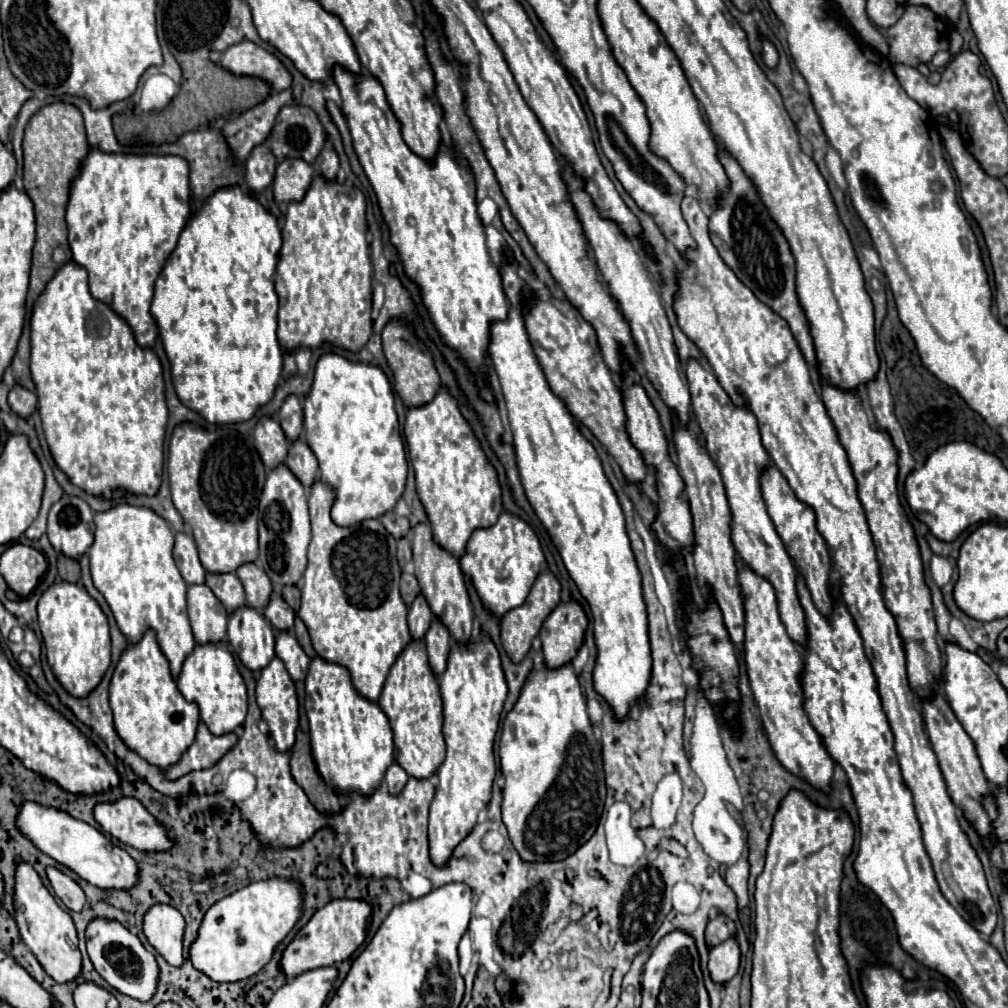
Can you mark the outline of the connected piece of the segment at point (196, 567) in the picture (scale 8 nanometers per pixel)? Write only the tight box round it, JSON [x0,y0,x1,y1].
[174,532,206,584]

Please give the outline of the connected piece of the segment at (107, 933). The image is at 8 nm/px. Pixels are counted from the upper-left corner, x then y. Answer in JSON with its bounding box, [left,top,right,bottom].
[86,918,158,1002]

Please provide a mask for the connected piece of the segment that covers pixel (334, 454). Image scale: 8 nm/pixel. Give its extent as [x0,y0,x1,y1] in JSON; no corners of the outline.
[304,354,408,526]

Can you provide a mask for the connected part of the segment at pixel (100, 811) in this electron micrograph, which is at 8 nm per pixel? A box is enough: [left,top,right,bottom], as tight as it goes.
[94,796,172,852]

